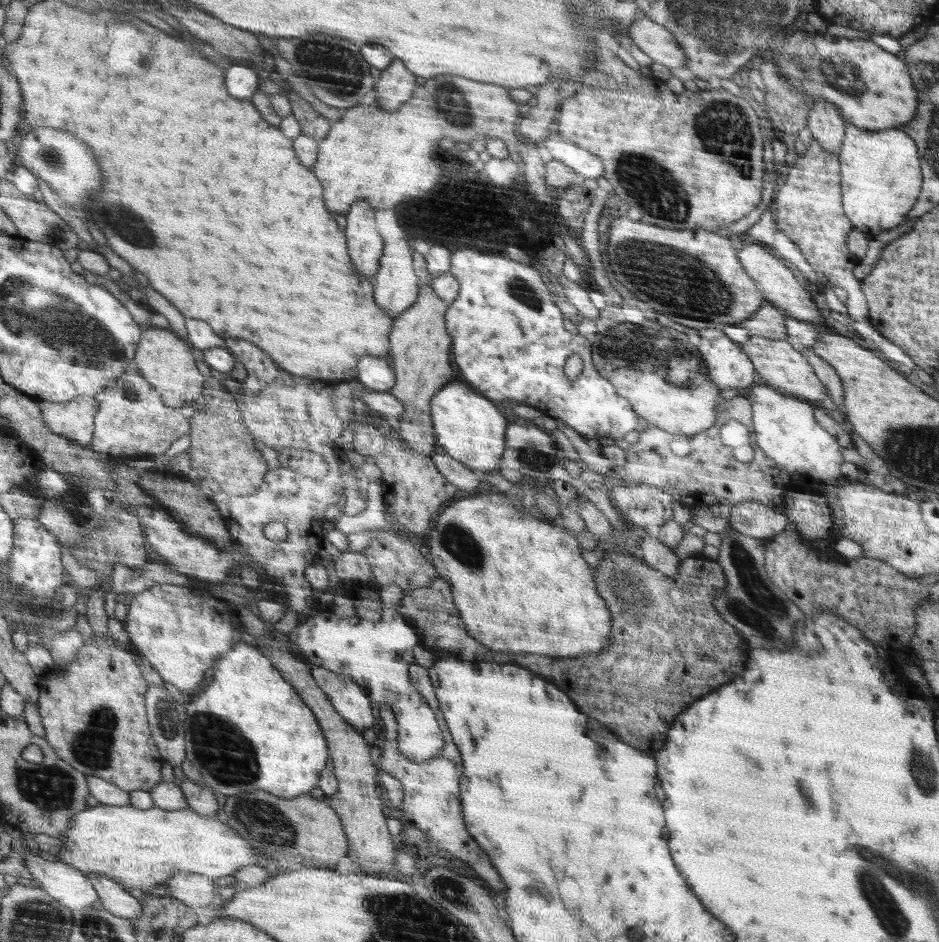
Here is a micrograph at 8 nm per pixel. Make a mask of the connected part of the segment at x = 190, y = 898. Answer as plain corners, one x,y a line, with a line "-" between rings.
179,872
165,884
167,894
188,906
206,908
216,898
216,881
198,873

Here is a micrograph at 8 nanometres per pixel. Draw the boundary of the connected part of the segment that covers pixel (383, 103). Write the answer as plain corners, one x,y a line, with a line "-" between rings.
400,60
380,72
382,78
377,80
376,93
372,99
386,112
394,112
413,97
413,90
418,86
417,76
408,72

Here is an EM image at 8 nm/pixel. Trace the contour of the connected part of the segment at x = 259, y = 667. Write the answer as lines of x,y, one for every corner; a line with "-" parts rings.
244,642
244,644
238,643
232,651
222,656
222,659
216,664
215,680
204,692
194,698
189,704
187,711
188,758
194,763
194,766
202,772
204,780
206,780
208,786
212,787
216,793
229,797
234,796
234,794
242,794
242,792
262,790
274,794
274,796
279,796
280,798
296,798
300,796
300,794
304,794
304,792
310,794
310,790
312,790
312,788
316,786
316,782
320,780
322,770
326,768
326,760
328,760
327,740
320,728
318,718
312,713
312,710
308,709
307,705
304,705
304,701
299,693
296,692
295,686
292,686
291,682
288,682
286,678
283,677
283,674
275,668
270,658
268,658
266,654
263,654
258,647
248,646
246,642

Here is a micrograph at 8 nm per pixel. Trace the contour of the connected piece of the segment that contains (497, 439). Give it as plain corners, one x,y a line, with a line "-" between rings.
445,384
431,400
431,415
441,452
482,474
502,468
502,456
507,450
506,420
484,395
470,386

